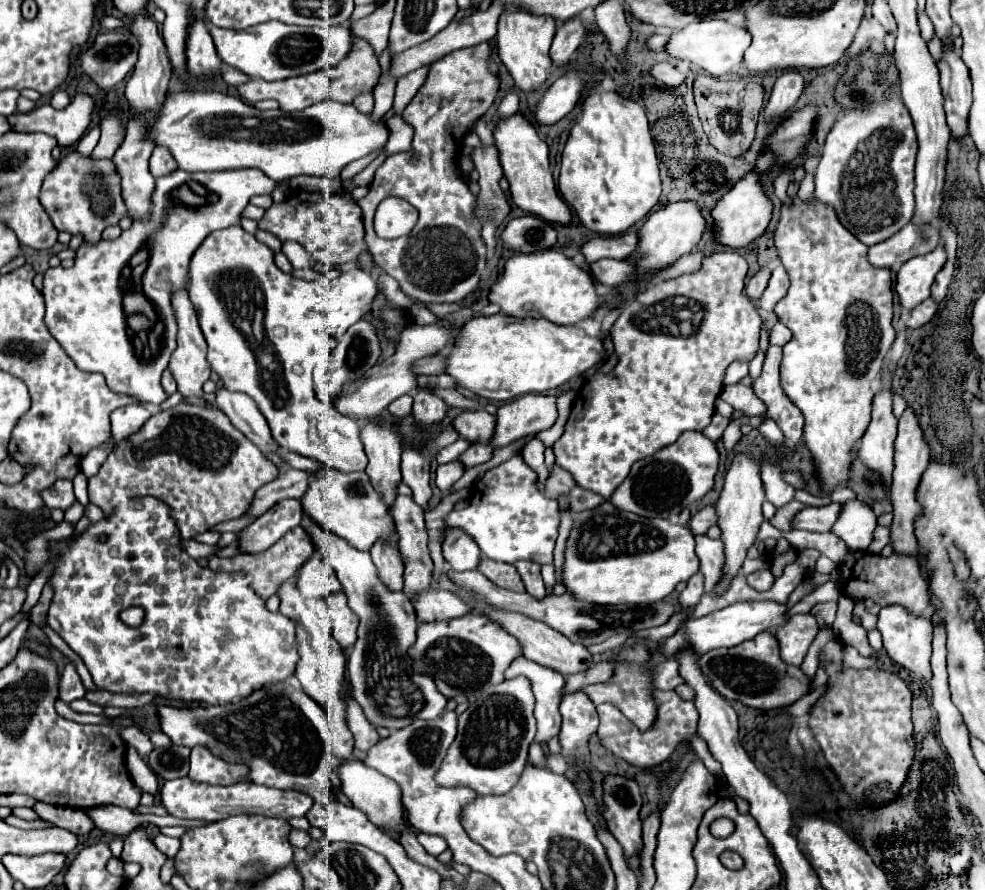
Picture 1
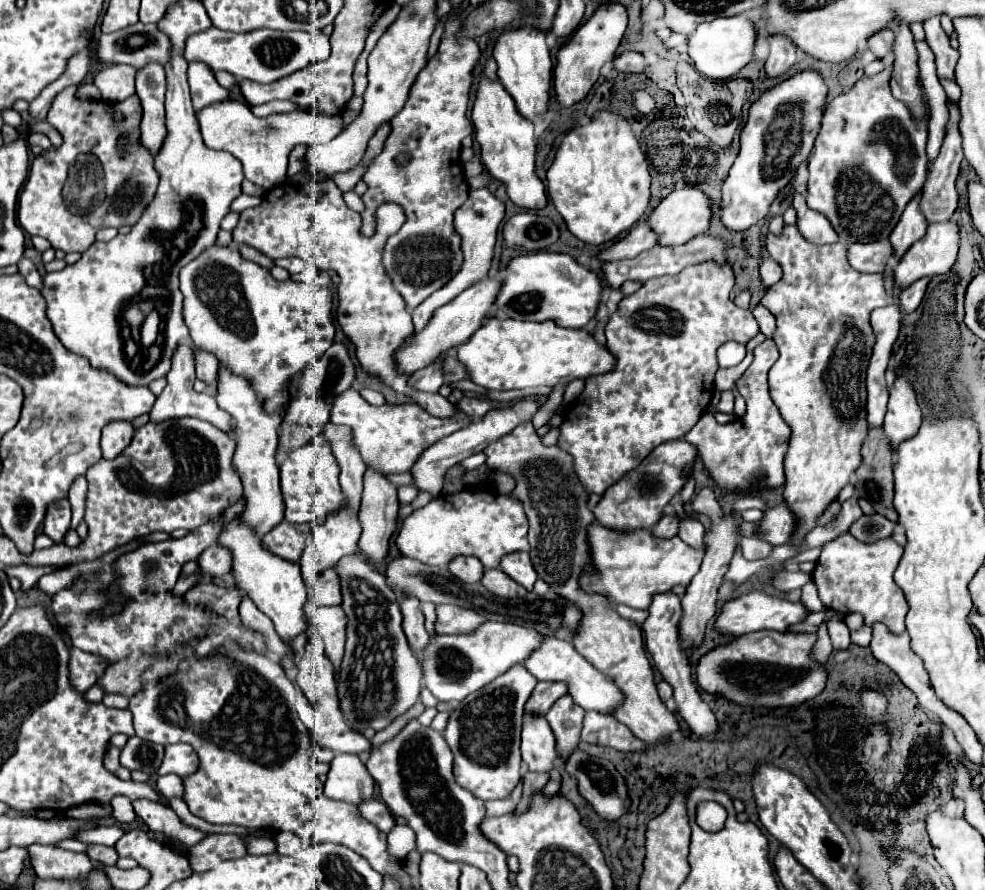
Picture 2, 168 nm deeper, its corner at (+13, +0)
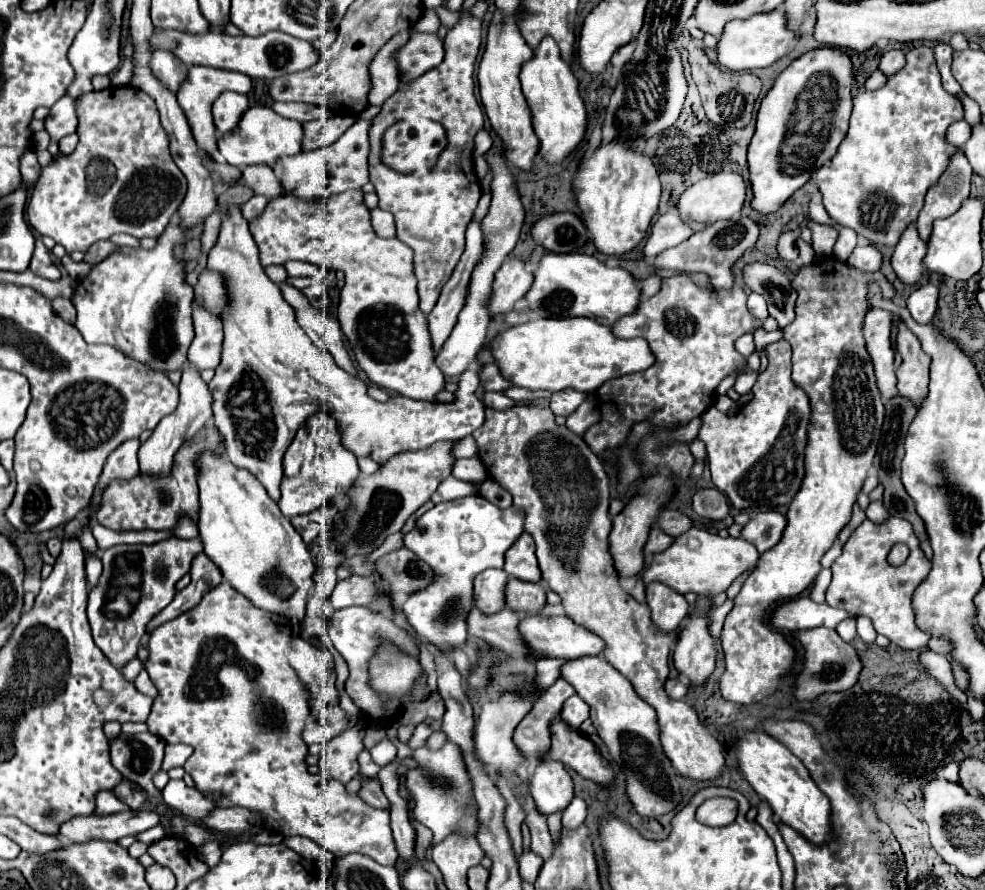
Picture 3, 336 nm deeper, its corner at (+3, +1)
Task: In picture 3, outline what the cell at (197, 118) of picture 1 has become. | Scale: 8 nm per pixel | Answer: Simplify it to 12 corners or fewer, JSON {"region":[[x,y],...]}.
{"region":[[249,107],[219,139],[235,167],[301,151],[303,127],[271,107]]}

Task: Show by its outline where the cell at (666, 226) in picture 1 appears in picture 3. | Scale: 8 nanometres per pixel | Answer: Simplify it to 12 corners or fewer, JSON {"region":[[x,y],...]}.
{"region":[[715,173],[691,185],[679,213],[711,225],[741,213],[741,173]]}

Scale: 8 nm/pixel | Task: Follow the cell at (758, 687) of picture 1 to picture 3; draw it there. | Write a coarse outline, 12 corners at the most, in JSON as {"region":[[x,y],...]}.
{"region":[[835,629],[795,631],[805,649],[797,699],[847,691],[859,655]]}

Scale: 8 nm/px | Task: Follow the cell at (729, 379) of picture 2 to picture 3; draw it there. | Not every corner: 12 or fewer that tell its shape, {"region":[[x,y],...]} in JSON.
{"region":[[753,331],[755,347],[761,351],[765,345],[779,341],[783,331]]}

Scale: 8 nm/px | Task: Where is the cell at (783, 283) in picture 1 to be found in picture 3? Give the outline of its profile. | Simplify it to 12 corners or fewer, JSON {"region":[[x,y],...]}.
{"region":[[785,231],[779,237],[777,251],[783,261],[795,261],[795,233]]}

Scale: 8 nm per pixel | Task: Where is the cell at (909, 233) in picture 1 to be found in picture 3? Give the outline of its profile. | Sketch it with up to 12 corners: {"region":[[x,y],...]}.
{"region":[[857,245],[847,263],[875,273],[881,253],[875,245]]}

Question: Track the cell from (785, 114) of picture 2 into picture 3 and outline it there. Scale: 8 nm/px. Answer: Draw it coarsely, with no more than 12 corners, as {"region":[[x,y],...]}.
{"region":[[803,53],[763,97],[753,209],[775,213],[849,129],[853,63]]}

